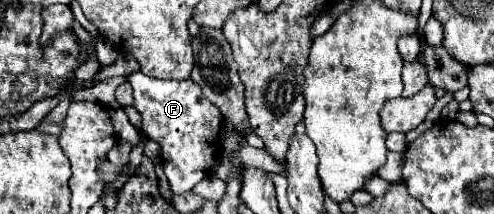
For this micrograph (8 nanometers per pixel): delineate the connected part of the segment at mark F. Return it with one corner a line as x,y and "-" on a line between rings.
141,71
131,73
129,83
133,87
135,109
143,117
141,131
157,141
163,149
161,163
165,167
167,181
173,193
187,193
197,185
205,175
209,175
215,157
221,151
221,111
201,93
201,87
191,79
185,81
167,81
153,79

